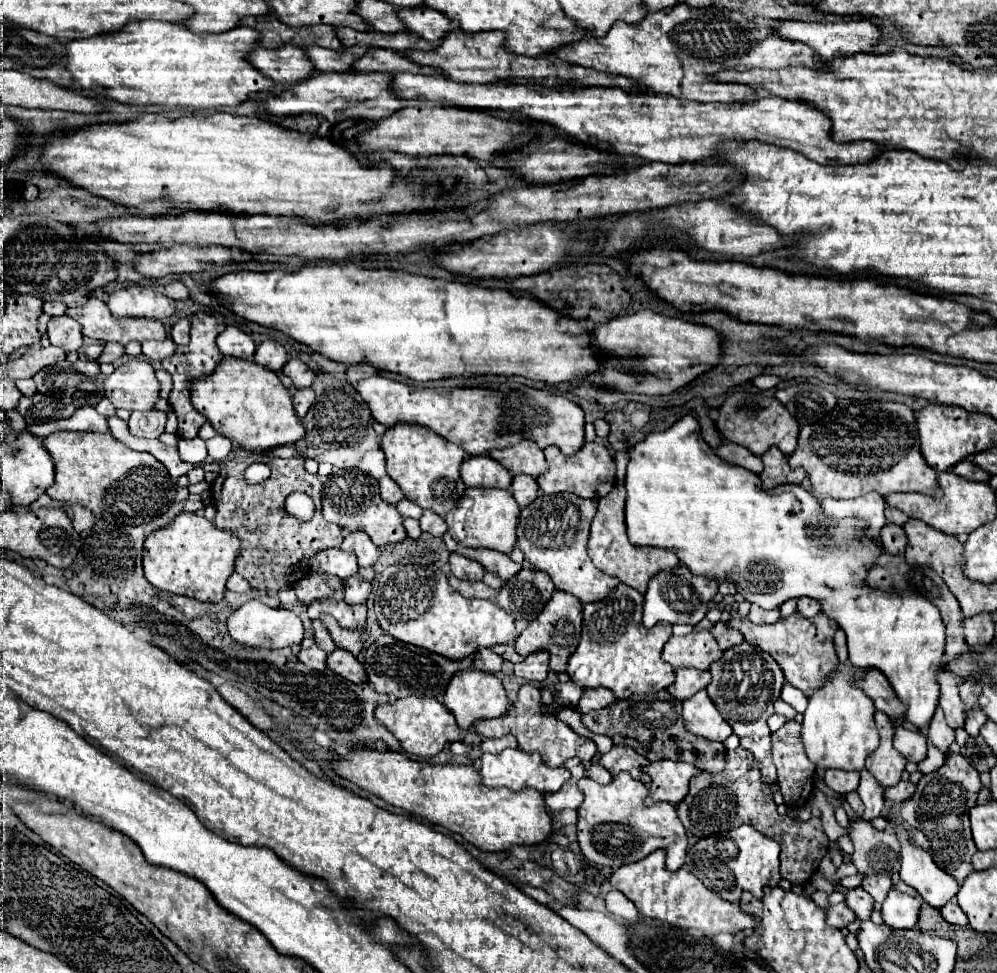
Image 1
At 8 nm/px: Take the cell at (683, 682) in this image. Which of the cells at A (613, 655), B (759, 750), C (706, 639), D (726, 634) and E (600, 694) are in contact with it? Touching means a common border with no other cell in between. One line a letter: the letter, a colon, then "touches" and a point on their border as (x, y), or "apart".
A: touches (673, 680)
B: touches (711, 679)
C: touches (692, 667)
D: apart
E: apart

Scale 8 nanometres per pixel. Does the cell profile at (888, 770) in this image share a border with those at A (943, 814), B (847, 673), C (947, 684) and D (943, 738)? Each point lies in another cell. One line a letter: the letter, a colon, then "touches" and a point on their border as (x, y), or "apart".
A: apart
B: touches (879, 738)
C: apart
D: apart

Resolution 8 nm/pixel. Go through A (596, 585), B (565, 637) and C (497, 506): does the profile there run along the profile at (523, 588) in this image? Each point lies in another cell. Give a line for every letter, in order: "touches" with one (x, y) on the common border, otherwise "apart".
A: touches (548, 574)
B: touches (543, 606)
C: apart

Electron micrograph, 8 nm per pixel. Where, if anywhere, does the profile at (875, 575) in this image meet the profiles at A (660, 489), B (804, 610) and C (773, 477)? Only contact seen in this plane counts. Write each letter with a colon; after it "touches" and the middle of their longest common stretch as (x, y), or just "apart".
A: touches (913, 593)
B: apart
C: apart

